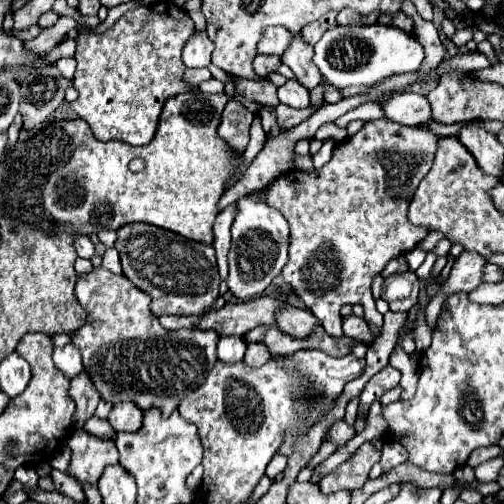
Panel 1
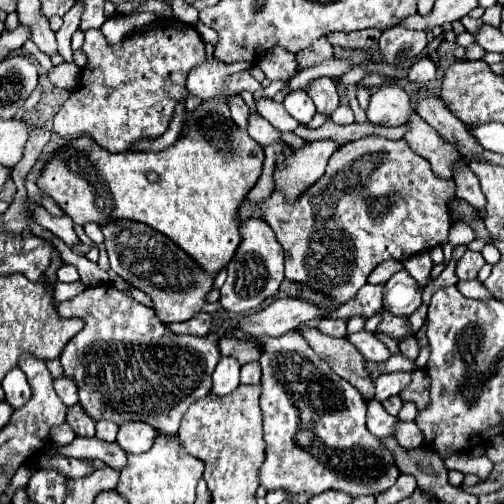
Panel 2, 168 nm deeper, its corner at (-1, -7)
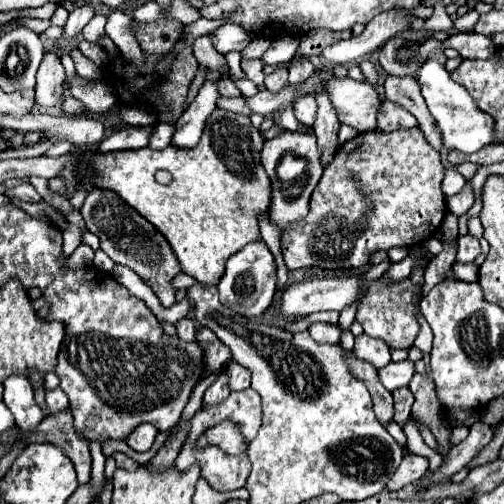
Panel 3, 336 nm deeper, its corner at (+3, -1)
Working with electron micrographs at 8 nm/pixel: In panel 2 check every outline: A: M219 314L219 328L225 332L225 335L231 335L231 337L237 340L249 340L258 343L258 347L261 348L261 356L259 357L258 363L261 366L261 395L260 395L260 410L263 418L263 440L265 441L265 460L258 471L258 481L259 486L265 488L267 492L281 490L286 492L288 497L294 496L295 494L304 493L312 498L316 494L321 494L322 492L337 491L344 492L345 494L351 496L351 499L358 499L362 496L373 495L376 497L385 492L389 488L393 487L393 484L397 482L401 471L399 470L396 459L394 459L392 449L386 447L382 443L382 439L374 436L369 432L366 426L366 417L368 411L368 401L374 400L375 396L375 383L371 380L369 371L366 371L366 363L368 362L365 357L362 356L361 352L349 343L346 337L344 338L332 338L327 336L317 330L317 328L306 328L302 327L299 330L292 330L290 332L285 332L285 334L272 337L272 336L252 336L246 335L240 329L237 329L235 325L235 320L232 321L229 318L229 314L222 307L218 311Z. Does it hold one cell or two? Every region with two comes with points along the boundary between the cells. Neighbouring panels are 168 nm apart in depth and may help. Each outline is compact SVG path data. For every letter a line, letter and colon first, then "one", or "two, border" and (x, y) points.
A: two, border (299, 329), (308, 345), (334, 371), (346, 379), (368, 400)

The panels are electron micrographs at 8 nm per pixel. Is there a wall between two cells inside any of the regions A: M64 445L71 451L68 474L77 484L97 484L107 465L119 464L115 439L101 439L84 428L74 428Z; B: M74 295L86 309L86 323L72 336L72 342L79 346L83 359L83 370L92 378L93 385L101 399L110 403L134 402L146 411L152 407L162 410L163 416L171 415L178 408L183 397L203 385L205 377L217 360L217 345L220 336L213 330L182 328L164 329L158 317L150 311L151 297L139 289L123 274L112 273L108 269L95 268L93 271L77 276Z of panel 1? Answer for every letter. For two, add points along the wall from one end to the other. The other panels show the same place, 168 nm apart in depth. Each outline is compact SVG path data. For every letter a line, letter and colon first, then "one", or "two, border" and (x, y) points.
A: one
B: one

